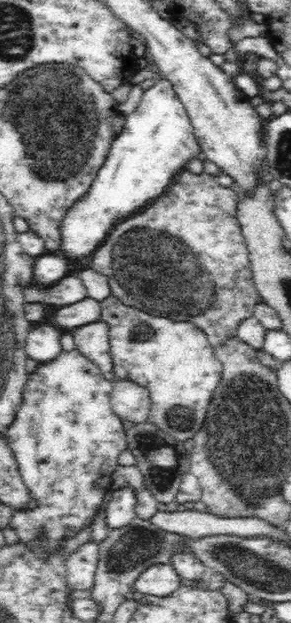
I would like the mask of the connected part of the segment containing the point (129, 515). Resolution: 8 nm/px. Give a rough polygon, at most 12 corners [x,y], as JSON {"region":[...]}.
{"region":[[130,486],[113,490],[106,508],[108,530],[128,526],[136,517]]}

